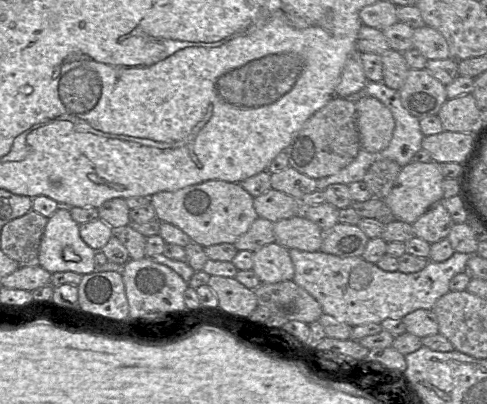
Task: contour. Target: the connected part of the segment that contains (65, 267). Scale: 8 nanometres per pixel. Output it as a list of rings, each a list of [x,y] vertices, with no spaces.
[[[59,207],[48,218],[38,252],[39,266],[53,274],[71,271],[86,275],[95,271],[95,250],[80,236],[79,224],[72,218],[69,207]]]

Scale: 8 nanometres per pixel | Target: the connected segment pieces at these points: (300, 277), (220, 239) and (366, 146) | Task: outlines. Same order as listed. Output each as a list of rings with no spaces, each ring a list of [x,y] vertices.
[[[294,248],[289,249],[289,254],[294,265],[293,281],[320,304],[324,314],[331,315],[339,322],[351,327],[369,323],[381,324],[388,318],[403,319],[404,316],[417,309],[432,309],[437,300],[450,291],[450,280],[456,274],[466,271],[470,257],[466,253],[454,252],[443,262],[428,261],[421,271],[402,273],[398,270],[395,272],[384,271],[361,256],[339,257],[322,251],[306,252]]]
[[[207,180],[176,191],[156,193],[151,196],[151,204],[158,220],[178,227],[203,247],[234,244],[258,218],[254,197],[240,183],[223,180]]]
[[[374,97],[359,99],[355,102],[355,108],[361,148],[369,153],[386,149],[395,130],[391,111]]]

